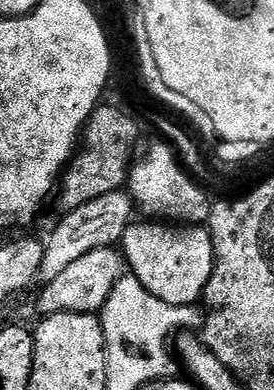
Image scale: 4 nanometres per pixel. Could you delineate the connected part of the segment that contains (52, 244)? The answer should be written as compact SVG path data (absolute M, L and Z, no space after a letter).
M121 190L105 193L105 197L97 197L97 201L89 201L89 205L81 205L81 209L66 212L62 216L63 220L52 229L51 236L46 236L43 244L43 260L39 270L39 279L43 283L53 281L53 277L57 277L65 269L69 269L69 265L73 265L73 261L81 261L81 257L85 257L85 253L93 253L93 249L119 245L127 227L133 222L131 211L133 212L133 200L126 190Z

